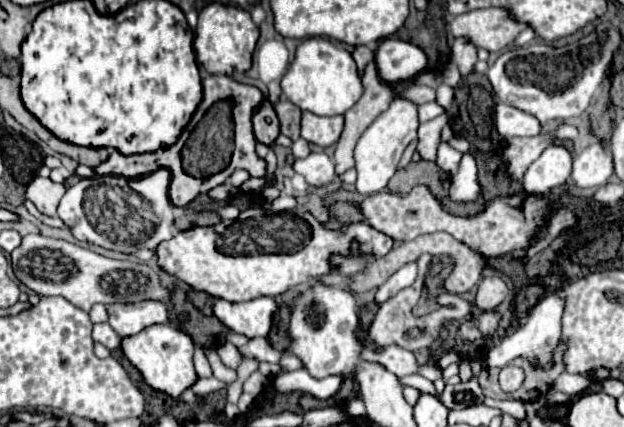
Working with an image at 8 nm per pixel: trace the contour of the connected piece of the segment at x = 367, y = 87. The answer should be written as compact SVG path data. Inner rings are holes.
M370 63L366 67L366 73L362 77L362 85L364 85L362 97L358 99L358 103L354 107L350 107L344 113L346 125L344 125L344 131L342 131L342 135L336 143L336 151L334 151L336 175L342 175L344 171L348 171L348 167L352 167L352 161L354 161L352 153L354 153L354 147L356 147L360 135L394 101L392 85L384 83L378 77L374 63Z

